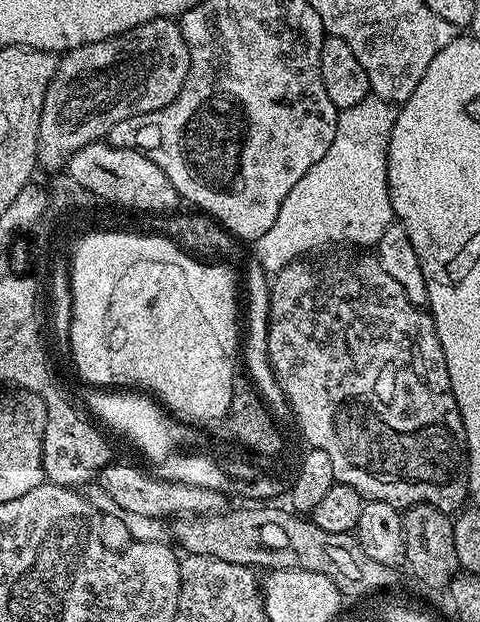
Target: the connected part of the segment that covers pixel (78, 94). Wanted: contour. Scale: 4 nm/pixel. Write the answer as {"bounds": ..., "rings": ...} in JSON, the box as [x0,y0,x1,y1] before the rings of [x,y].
{"bounds":[38,18,190,173],"rings":[[[173,18],[153,19],[136,25],[119,35],[101,39],[65,52],[59,58],[58,68],[48,81],[44,105],[40,109],[38,130],[38,162],[54,173],[67,166],[68,160],[84,145],[105,140],[120,121],[133,115],[159,111],[180,93],[188,77],[190,54],[181,26]]]}

